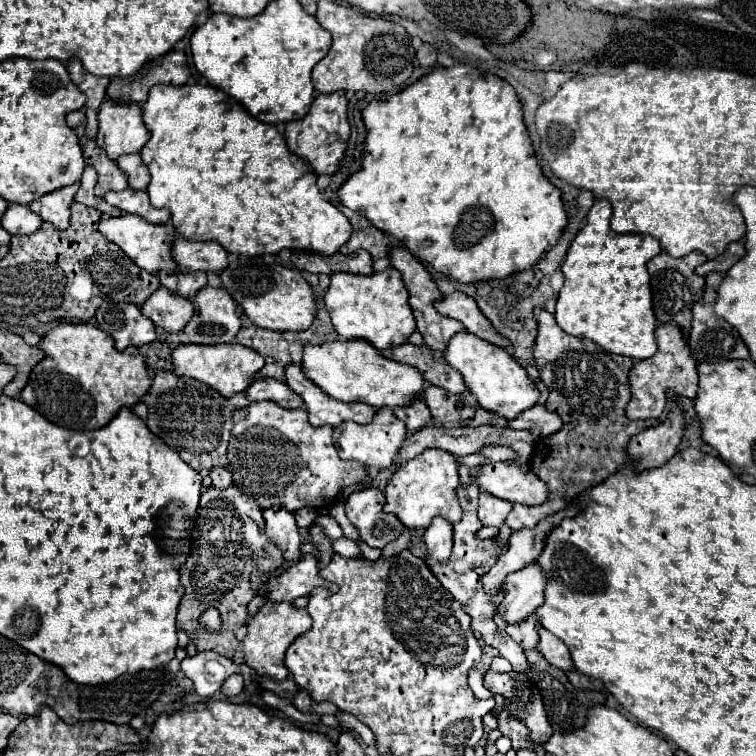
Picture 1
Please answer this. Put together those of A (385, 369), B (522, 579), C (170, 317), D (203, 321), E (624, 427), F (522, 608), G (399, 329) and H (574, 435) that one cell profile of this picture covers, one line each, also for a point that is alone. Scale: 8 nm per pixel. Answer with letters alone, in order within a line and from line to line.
A
B F
C
D
E H
G

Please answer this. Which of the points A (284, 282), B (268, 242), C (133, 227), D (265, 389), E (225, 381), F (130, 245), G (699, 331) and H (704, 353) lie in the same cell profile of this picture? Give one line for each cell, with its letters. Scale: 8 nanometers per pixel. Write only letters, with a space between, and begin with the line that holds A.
A
B
C F
D
E
G H

